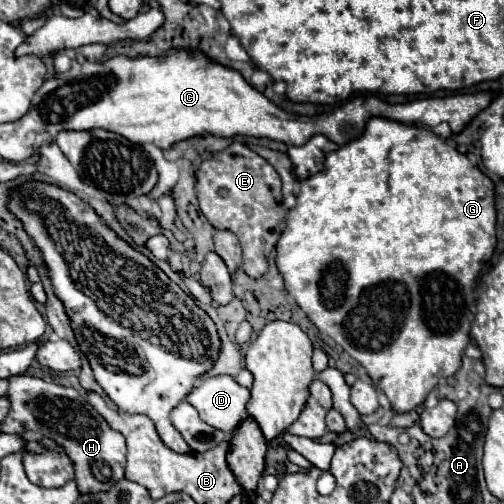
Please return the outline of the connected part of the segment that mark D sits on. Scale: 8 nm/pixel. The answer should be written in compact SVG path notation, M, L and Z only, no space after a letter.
M214 376L194 388L186 400L198 410L206 424L222 430L230 438L248 418L248 398L250 390L240 386L232 376Z

